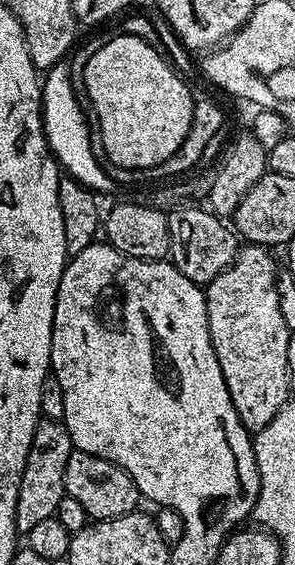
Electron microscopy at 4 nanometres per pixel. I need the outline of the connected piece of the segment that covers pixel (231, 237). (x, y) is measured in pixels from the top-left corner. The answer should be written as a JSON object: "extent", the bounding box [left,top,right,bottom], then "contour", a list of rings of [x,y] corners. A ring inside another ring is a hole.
{"extent":[167,206,242,284],"contour":[[[187,206],[167,215],[169,224],[169,255],[172,265],[197,284],[213,282],[226,267],[231,266],[242,242],[235,229],[225,219],[213,214],[211,209]]]}

